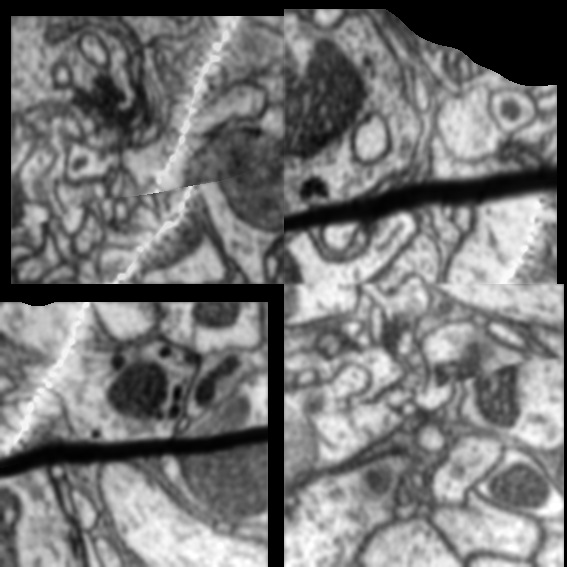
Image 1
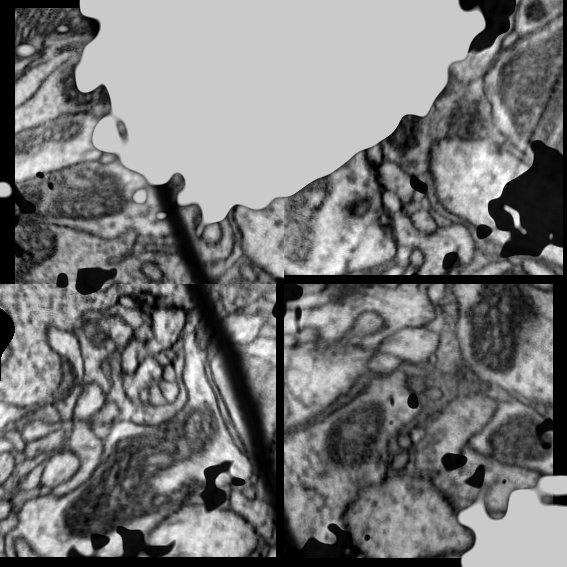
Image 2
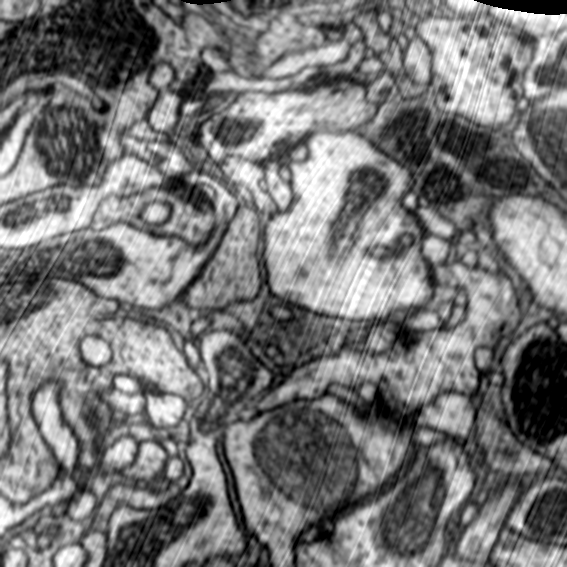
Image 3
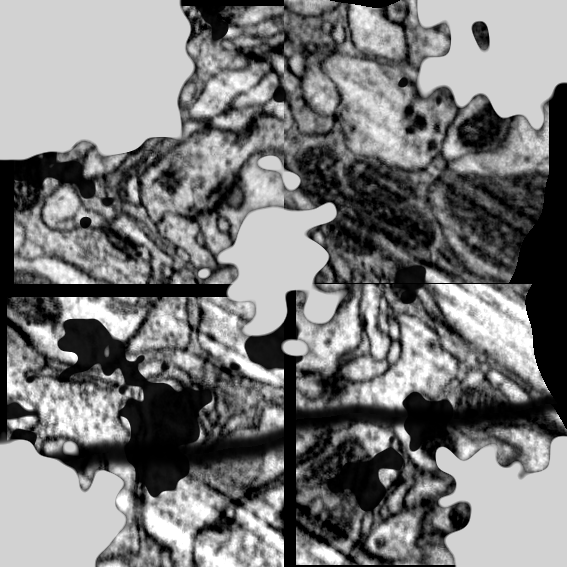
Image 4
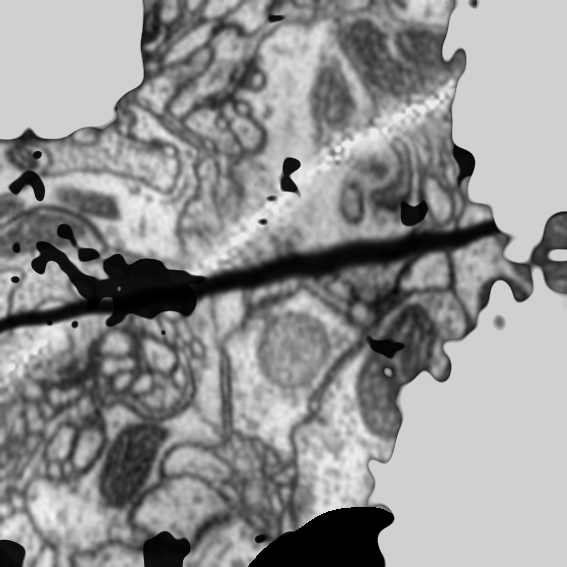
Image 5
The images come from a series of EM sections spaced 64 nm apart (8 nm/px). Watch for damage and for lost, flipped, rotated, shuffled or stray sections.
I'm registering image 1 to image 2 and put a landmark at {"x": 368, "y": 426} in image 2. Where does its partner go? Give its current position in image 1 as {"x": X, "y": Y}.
{"x": 391, "y": 473}

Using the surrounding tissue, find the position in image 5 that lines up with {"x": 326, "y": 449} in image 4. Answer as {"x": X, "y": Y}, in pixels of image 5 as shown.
{"x": 387, "y": 330}

